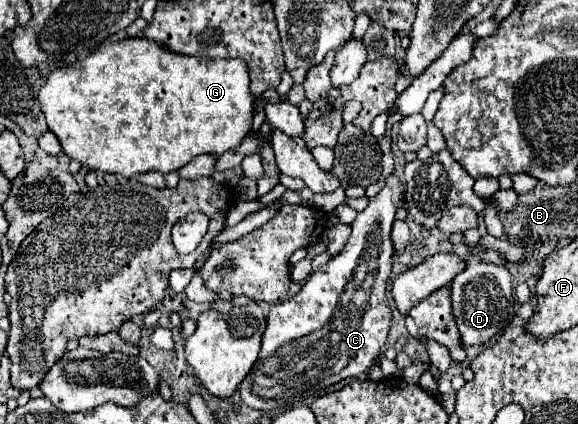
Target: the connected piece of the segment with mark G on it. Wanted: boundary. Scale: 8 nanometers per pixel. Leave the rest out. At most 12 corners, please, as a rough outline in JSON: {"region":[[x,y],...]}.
{"region":[[107,41],[39,91],[91,171],[133,179],[251,131],[243,59]]}

